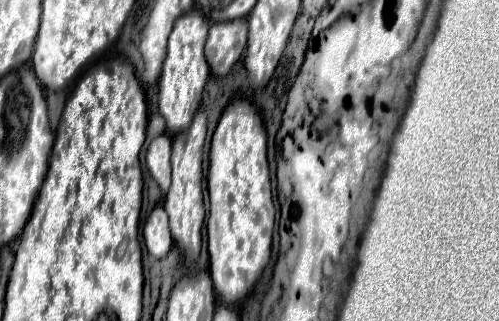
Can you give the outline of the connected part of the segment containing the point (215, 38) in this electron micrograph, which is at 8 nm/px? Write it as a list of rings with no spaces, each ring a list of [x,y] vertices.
[[[246,19],[214,23],[208,31],[208,41],[204,49],[210,71],[214,75],[224,77],[246,49],[246,39],[248,39]]]

